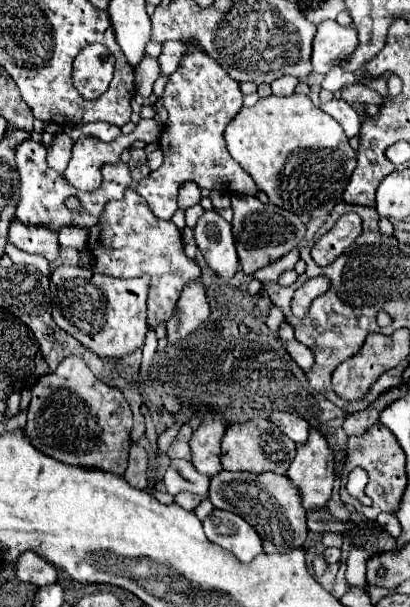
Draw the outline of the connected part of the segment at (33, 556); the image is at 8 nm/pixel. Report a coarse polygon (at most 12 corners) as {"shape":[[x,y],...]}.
{"shape":[[25,551],[17,559],[17,577],[43,587],[57,581],[57,567]]}

